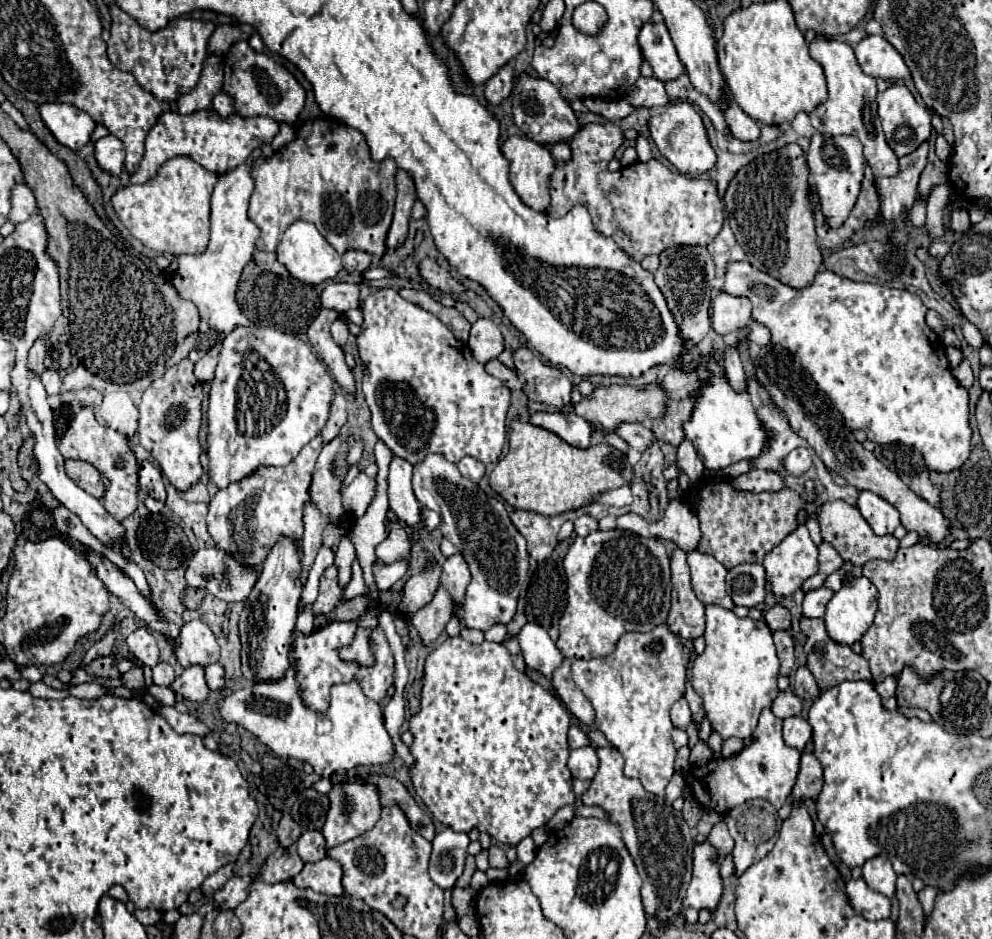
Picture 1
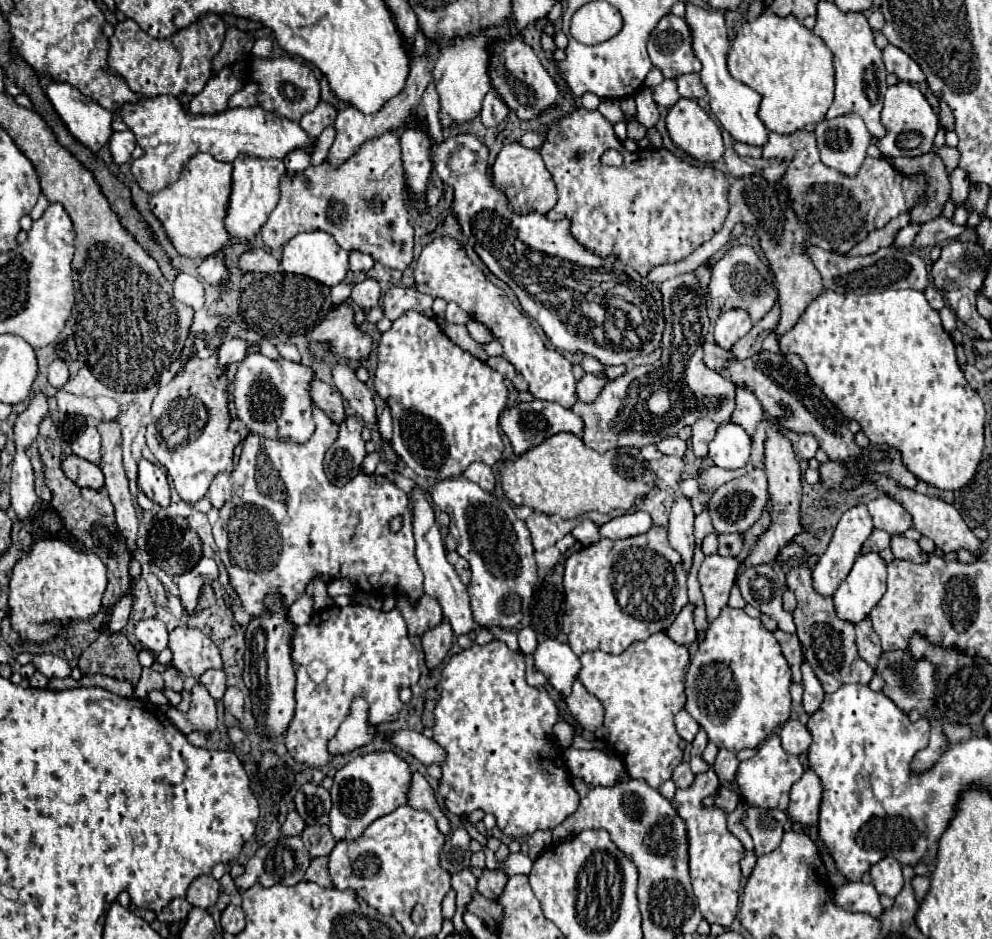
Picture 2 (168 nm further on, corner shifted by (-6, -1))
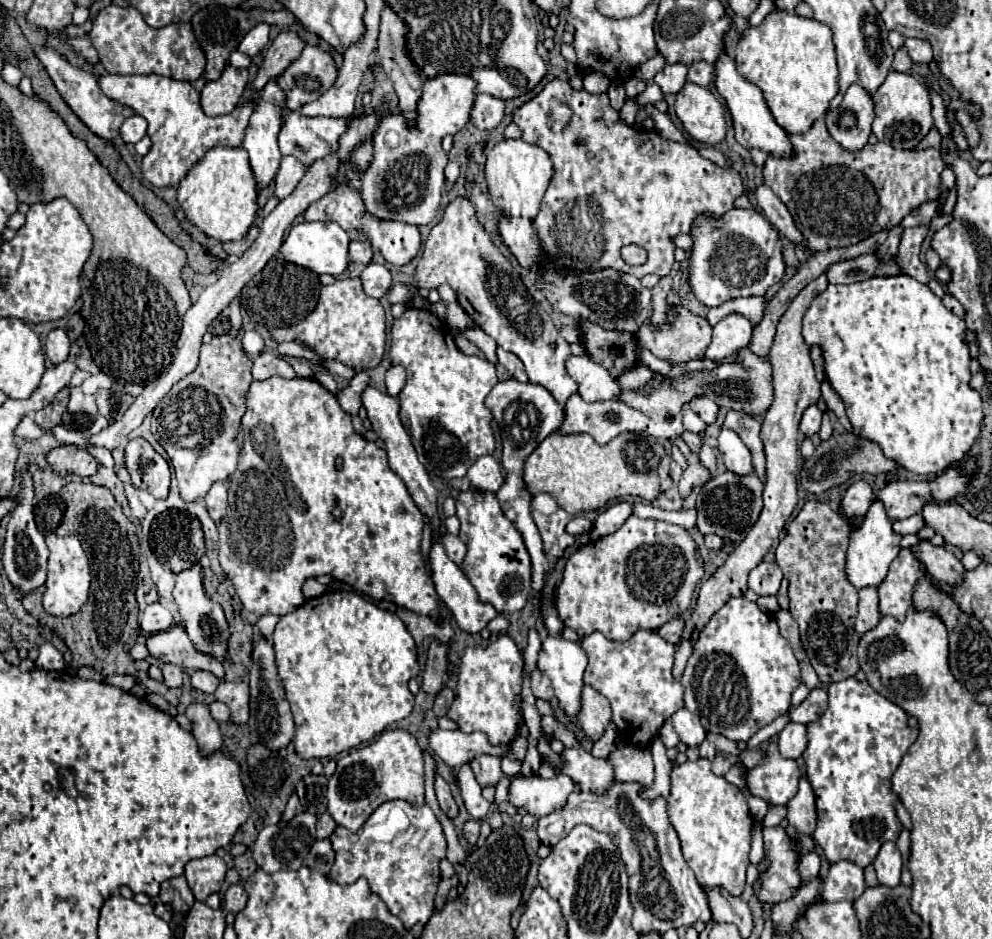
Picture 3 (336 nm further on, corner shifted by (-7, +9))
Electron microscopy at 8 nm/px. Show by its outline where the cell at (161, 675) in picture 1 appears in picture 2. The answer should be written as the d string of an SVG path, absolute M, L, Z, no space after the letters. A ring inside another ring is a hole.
M169 666L163 674L163 680L165 680L165 688L173 688L175 692L183 690L183 678L181 678L179 672L175 672L175 668Z

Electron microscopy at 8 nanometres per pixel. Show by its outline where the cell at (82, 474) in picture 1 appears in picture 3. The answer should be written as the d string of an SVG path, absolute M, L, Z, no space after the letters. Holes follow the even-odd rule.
M58 446L46 456L48 464L56 474L76 474L82 478L92 476L98 470L98 462L82 448L76 446Z

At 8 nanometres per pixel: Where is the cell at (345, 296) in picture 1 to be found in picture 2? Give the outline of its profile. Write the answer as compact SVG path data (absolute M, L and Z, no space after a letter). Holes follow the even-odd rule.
M367 278L367 280L359 282L359 284L355 284L353 292L351 292L351 300L353 300L353 304L357 304L363 310L375 308L379 304L379 300L381 300L379 282L373 280L373 278Z

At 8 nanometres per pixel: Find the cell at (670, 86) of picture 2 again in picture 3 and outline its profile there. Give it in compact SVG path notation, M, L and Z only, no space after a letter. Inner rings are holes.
M668 64L654 76L654 84L660 86L662 94L676 94L686 84L686 64Z

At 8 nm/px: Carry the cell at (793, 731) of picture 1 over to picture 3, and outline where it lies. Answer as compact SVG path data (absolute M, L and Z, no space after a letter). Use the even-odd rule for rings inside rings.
M790 722L780 734L778 734L778 748L784 758L800 758L802 752L808 746L808 736L806 736L806 726L804 724L794 724Z

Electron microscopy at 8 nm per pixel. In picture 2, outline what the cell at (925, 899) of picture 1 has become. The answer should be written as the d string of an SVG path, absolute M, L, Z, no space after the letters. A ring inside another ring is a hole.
M915 874L913 880L911 880L911 886L913 886L915 898L917 898L917 900L923 900L923 896L927 894L927 888L929 888L929 878Z

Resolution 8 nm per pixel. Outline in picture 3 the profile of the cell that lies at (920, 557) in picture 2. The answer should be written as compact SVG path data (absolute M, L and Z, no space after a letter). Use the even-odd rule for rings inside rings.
M922 540L914 544L910 550L920 560L920 564L926 568L926 572L932 578L936 578L940 584L954 586L956 582L960 582L964 574L964 566L952 552L944 550L942 546L930 544L930 540Z

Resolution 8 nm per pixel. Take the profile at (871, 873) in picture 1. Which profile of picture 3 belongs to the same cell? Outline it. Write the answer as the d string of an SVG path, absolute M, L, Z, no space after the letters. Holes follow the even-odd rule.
M884 842L876 860L874 860L876 876L884 886L898 886L900 884L900 870L902 870L902 856L894 842Z

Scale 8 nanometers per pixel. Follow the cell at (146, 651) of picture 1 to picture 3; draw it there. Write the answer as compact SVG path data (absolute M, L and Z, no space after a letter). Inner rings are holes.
M154 602L140 614L140 628L146 634L158 634L172 626L172 612L162 602Z

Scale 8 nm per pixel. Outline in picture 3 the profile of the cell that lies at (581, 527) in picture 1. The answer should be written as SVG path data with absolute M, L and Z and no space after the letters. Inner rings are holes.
M574 516L566 526L566 532L572 536L578 536L578 534L584 534L590 530L592 530L592 522L586 516Z

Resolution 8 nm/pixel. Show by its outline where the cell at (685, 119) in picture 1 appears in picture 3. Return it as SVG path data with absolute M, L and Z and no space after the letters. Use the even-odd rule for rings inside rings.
M686 82L676 96L676 116L684 130L698 142L716 146L726 136L724 108L718 98L698 84Z

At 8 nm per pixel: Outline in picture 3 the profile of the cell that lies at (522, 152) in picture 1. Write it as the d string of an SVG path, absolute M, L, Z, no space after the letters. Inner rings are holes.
M502 140L488 152L486 182L490 188L490 198L494 200L498 210L510 216L526 216L534 220L552 174L554 166L550 162L550 156L540 150L540 146L532 146L524 140Z

